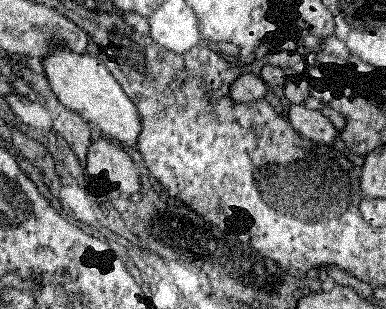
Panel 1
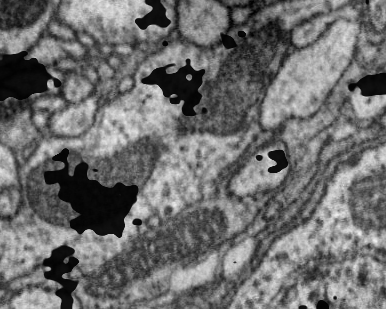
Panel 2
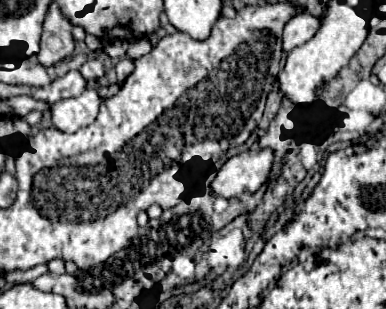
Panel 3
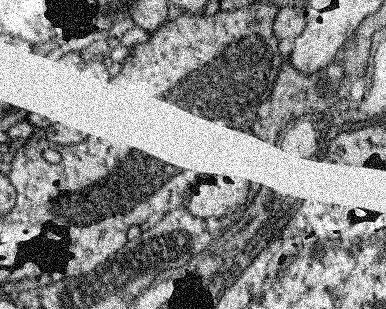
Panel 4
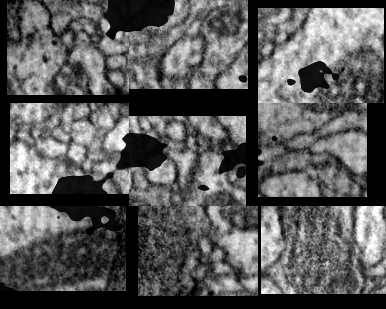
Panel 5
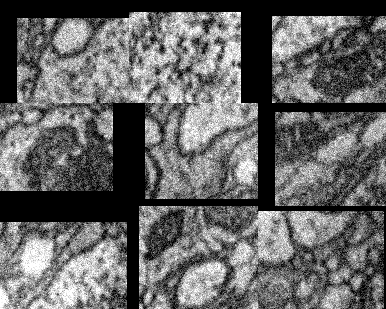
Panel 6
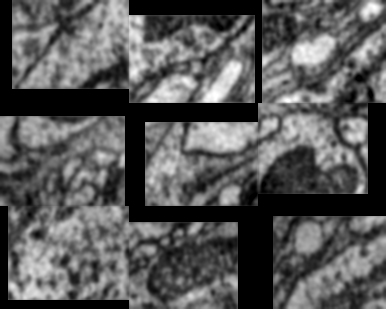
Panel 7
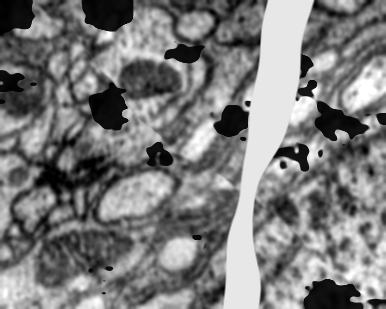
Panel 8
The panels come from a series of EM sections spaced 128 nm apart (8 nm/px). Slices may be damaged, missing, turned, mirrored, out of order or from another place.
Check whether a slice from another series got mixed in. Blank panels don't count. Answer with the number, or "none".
5

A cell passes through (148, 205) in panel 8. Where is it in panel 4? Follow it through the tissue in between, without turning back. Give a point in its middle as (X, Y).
(220, 193)

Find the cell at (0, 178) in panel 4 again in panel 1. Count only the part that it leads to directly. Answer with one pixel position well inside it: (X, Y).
(376, 212)

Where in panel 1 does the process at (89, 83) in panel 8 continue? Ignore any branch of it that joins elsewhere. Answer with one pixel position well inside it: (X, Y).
(311, 125)

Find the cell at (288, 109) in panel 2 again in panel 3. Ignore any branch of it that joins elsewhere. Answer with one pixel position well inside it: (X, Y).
(345, 26)

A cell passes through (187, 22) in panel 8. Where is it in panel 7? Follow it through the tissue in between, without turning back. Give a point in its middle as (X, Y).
(354, 130)

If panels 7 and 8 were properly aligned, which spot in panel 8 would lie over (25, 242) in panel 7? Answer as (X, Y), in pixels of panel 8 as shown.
(305, 268)

